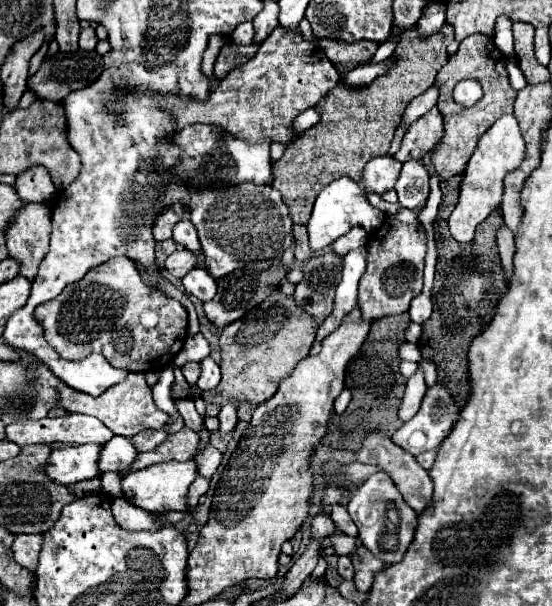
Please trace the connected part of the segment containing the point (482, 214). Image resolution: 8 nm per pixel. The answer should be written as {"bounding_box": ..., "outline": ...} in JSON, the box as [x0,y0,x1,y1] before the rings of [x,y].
{"bounding_box":[449,115,525,243],"outline":[[[513,115],[499,117],[495,121],[495,125],[479,139],[479,145],[477,145],[475,153],[471,155],[467,169],[463,173],[463,181],[459,185],[459,199],[461,201],[457,203],[455,211],[449,217],[449,231],[455,241],[459,241],[459,243],[471,241],[475,227],[479,223],[483,223],[501,205],[503,177],[509,171],[517,169],[523,155],[525,155],[525,141],[521,137],[515,117]]]}

